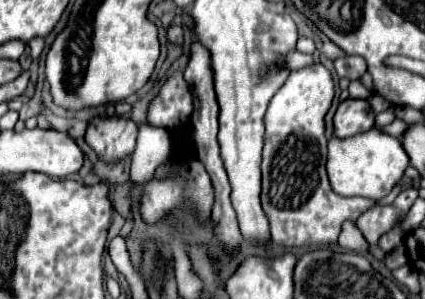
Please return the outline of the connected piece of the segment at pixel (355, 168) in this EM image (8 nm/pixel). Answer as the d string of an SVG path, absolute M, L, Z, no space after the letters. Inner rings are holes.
M377 127L365 133L353 135L349 139L339 139L339 137L329 139L327 173L329 173L333 191L339 195L345 195L345 197L359 195L359 197L379 201L391 193L391 189L403 177L407 165L409 165L409 157L401 145L401 139Z

